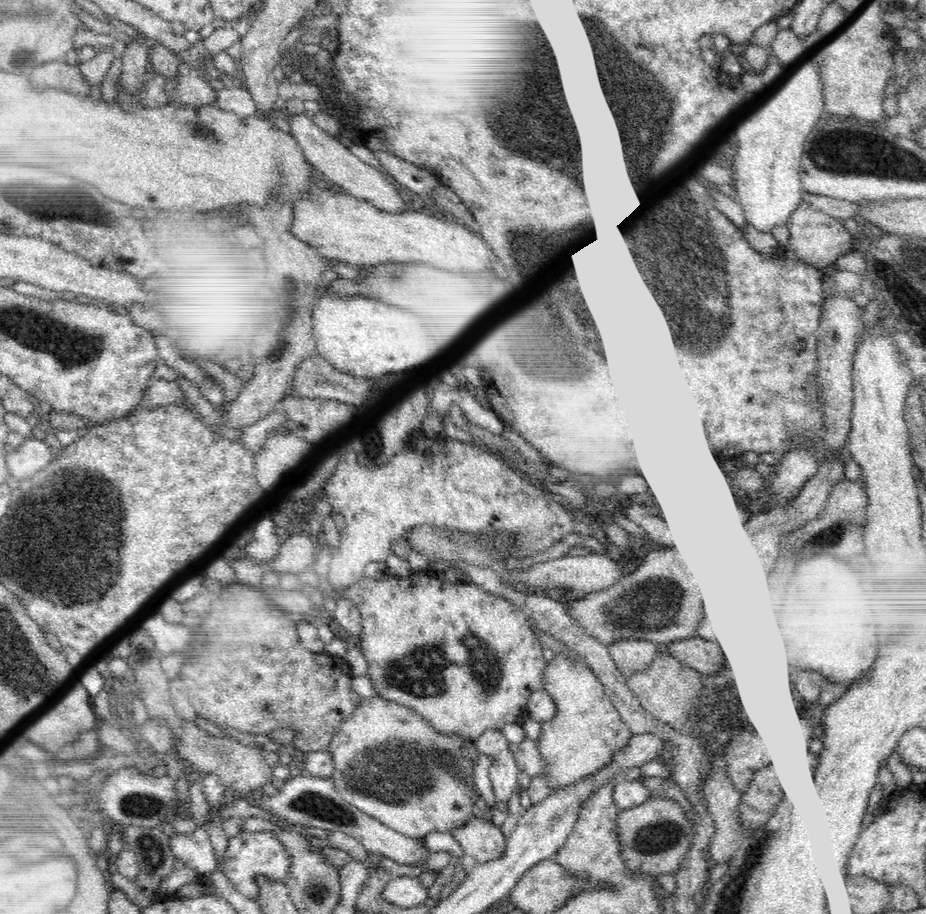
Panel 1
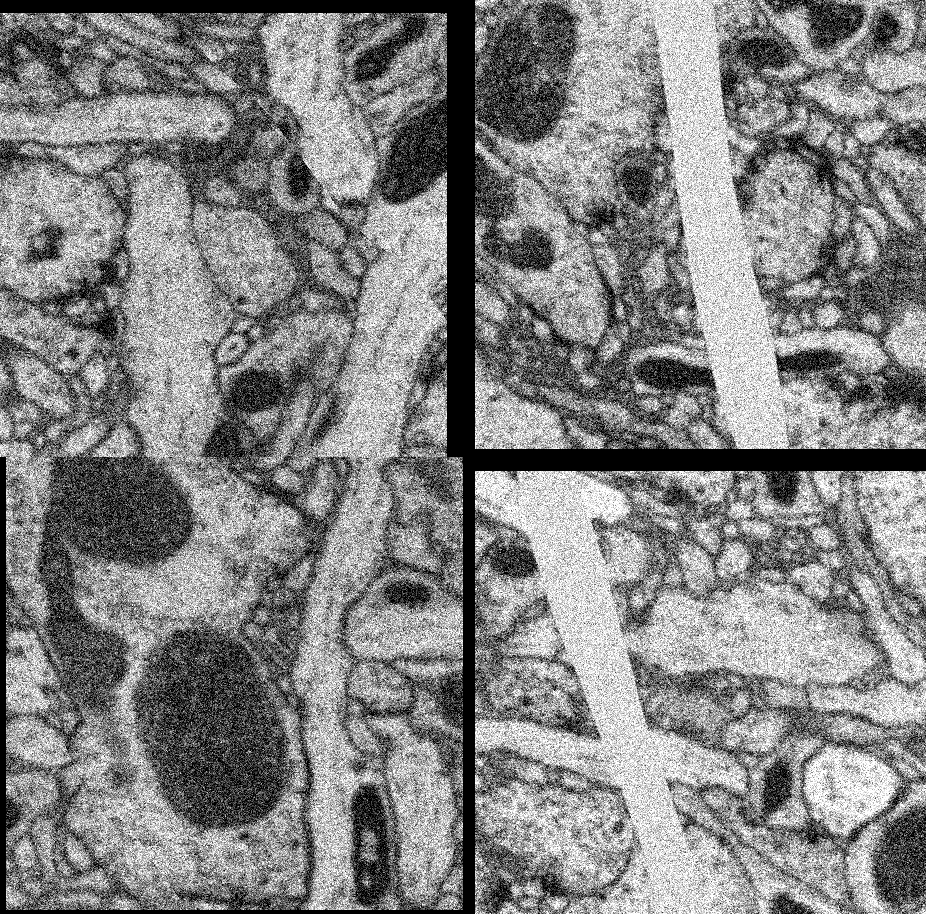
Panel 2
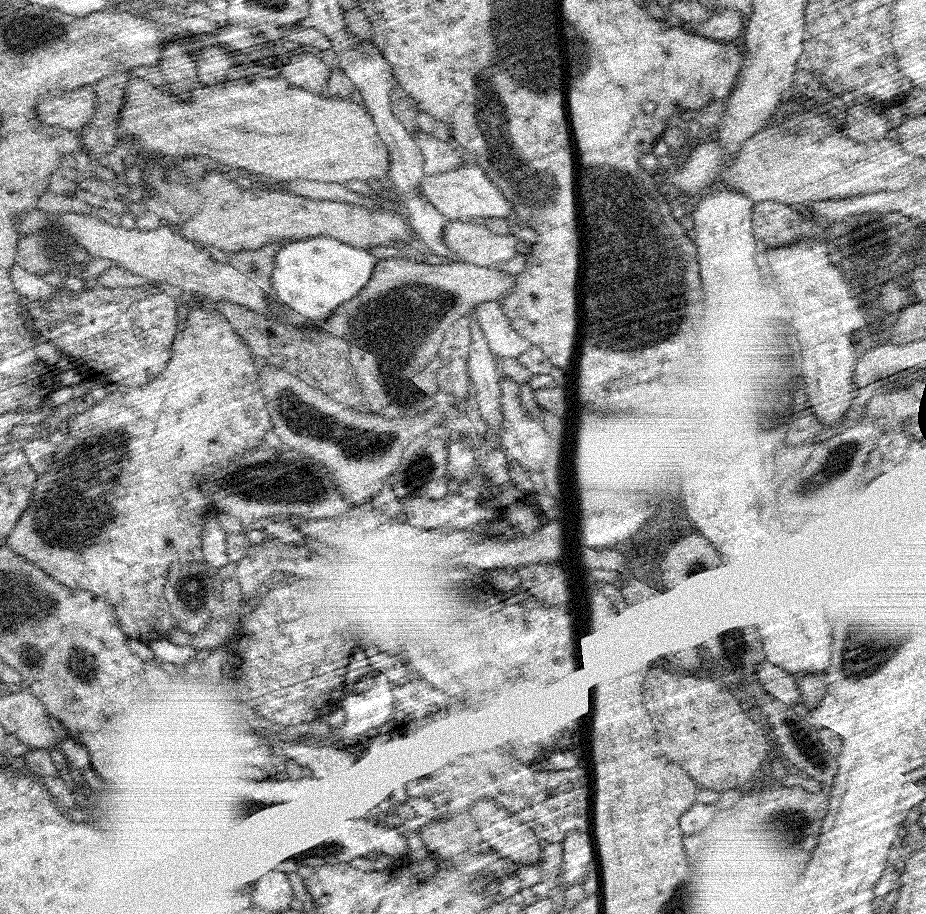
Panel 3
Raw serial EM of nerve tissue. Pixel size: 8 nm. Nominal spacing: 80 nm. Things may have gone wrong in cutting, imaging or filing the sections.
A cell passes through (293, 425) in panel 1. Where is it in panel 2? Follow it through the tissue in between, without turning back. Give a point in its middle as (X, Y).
(817, 860)

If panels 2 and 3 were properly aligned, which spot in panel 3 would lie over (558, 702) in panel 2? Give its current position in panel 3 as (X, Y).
(104, 193)

